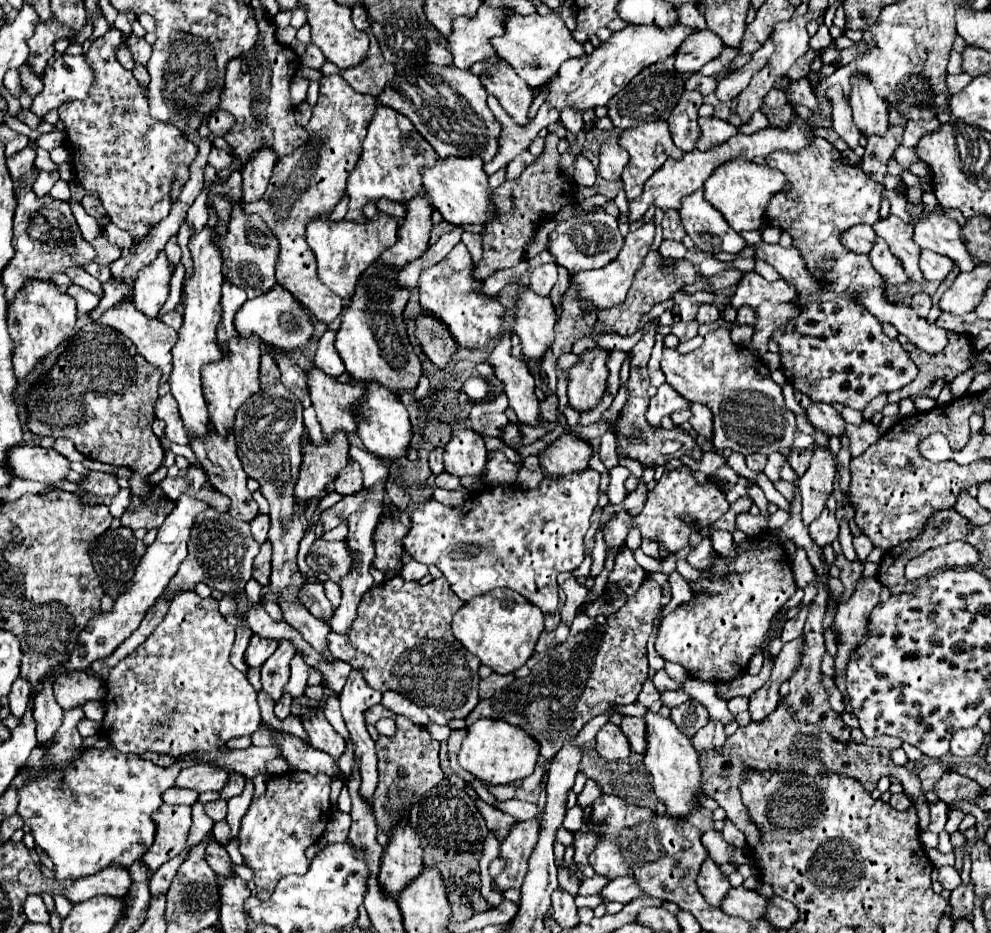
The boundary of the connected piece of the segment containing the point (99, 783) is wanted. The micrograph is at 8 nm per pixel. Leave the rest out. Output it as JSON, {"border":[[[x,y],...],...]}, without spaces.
{"border":[[[112,746],[104,750],[86,748],[82,756],[76,762],[68,764],[66,768],[30,780],[20,790],[18,814],[22,816],[24,824],[30,826],[36,844],[54,862],[56,880],[64,878],[78,880],[110,866],[130,868],[136,860],[142,858],[142,854],[150,848],[154,840],[154,822],[150,820],[150,814],[156,808],[160,808],[162,794],[174,784],[182,768],[193,764],[193,762],[177,762],[162,768],[156,766],[154,762],[138,758],[136,754],[122,754]]]}

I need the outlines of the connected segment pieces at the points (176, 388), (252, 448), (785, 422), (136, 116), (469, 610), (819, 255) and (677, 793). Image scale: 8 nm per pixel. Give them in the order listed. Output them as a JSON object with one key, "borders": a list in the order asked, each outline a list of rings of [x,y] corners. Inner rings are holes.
{"borders":[[[[204,228],[200,234],[194,234],[190,238],[190,254],[194,262],[194,274],[188,278],[182,286],[182,326],[178,330],[178,342],[172,348],[172,372],[168,378],[168,384],[172,388],[172,396],[178,402],[180,418],[184,422],[184,428],[188,434],[204,436],[208,432],[208,412],[206,412],[206,400],[202,396],[202,382],[200,382],[200,368],[208,362],[218,362],[222,358],[222,352],[218,348],[216,340],[216,326],[222,316],[220,308],[220,286],[222,286],[222,262],[218,256],[218,248],[214,248],[214,242],[210,240],[210,228]]],[[[268,350],[262,352],[262,358],[260,358],[260,390],[252,396],[252,406],[240,406],[238,412],[236,412],[236,418],[234,418],[234,438],[236,438],[236,448],[238,448],[238,456],[240,456],[240,462],[242,462],[242,468],[244,472],[258,480],[260,484],[260,492],[264,494],[264,498],[268,500],[270,504],[270,530],[268,530],[268,542],[272,544],[272,576],[270,576],[270,590],[278,596],[278,604],[282,608],[282,614],[284,614],[284,620],[296,628],[302,638],[312,644],[316,650],[324,652],[330,660],[334,660],[330,656],[330,652],[326,652],[326,632],[330,632],[328,624],[314,618],[304,606],[302,602],[298,600],[298,592],[300,588],[306,584],[308,576],[302,574],[298,570],[298,564],[296,564],[296,552],[298,552],[298,542],[302,540],[306,528],[308,528],[308,520],[304,516],[304,502],[298,500],[294,496],[294,486],[296,486],[296,480],[298,480],[298,462],[300,462],[300,438],[302,438],[302,432],[304,432],[304,424],[302,424],[302,404],[300,400],[286,392],[286,388],[282,388],[280,384],[280,376],[278,376],[278,366],[274,364],[274,358],[270,356]]],[[[720,326],[718,330],[706,334],[704,344],[696,348],[694,352],[680,354],[676,348],[664,348],[662,360],[660,360],[662,372],[666,376],[666,382],[686,400],[690,402],[700,402],[708,406],[714,414],[714,434],[712,434],[712,446],[716,450],[730,448],[732,452],[740,452],[744,456],[758,452],[758,454],[772,454],[778,452],[780,448],[790,448],[792,438],[796,432],[794,426],[794,412],[786,408],[784,396],[780,386],[770,378],[770,370],[766,368],[764,360],[754,356],[748,348],[736,346],[730,340],[730,330]]],[[[108,28],[104,36],[92,42],[90,50],[84,54],[94,72],[94,84],[90,86],[88,98],[66,102],[58,112],[72,150],[76,180],[86,192],[96,190],[100,194],[112,224],[126,230],[132,240],[140,240],[152,226],[168,216],[174,170],[180,164],[190,166],[196,158],[196,146],[190,144],[174,124],[150,116],[148,100],[136,78],[116,60],[120,38],[116,28]]],[[[490,590],[466,602],[452,618],[454,638],[474,656],[480,664],[492,668],[496,674],[510,674],[526,664],[532,656],[536,640],[544,630],[544,614],[538,606],[530,604],[514,590]]],[[[814,138],[802,152],[772,152],[766,158],[770,168],[778,168],[792,184],[790,192],[774,196],[766,206],[766,220],[780,222],[780,228],[792,236],[792,246],[800,250],[810,274],[824,284],[824,292],[850,292],[870,314],[882,322],[890,322],[896,330],[908,336],[920,350],[940,352],[946,346],[946,330],[928,324],[910,306],[892,304],[886,300],[886,282],[870,264],[866,254],[856,254],[842,246],[840,234],[856,224],[876,224],[880,220],[880,200],[884,186],[864,174],[860,166],[842,162],[840,152],[822,138]]],[[[652,710],[644,714],[646,722],[646,750],[644,766],[652,776],[652,788],[660,802],[666,804],[668,816],[688,814],[698,800],[698,752],[694,750],[690,738],[682,734],[670,718],[664,718]]]]}

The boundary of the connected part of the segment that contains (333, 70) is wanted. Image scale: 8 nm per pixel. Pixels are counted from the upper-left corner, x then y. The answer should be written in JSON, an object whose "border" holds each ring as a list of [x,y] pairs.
{"border":[[[366,56],[358,66],[352,66],[350,70],[348,68],[340,70],[338,66],[326,62],[322,66],[322,76],[326,76],[326,74],[338,74],[356,92],[376,96],[384,88],[384,84],[390,82],[390,76],[394,74],[394,66],[386,60],[382,60],[382,56]]]}

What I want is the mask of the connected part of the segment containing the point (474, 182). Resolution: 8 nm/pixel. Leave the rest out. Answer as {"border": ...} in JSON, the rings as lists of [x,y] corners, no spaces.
{"border":[[[478,156],[440,158],[434,168],[422,168],[424,194],[430,196],[432,206],[442,214],[442,218],[454,226],[462,224],[484,224],[494,218],[494,206],[490,204],[488,176],[482,170],[484,162]]]}

